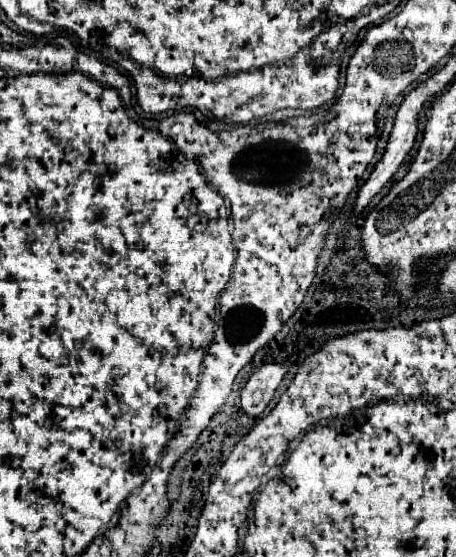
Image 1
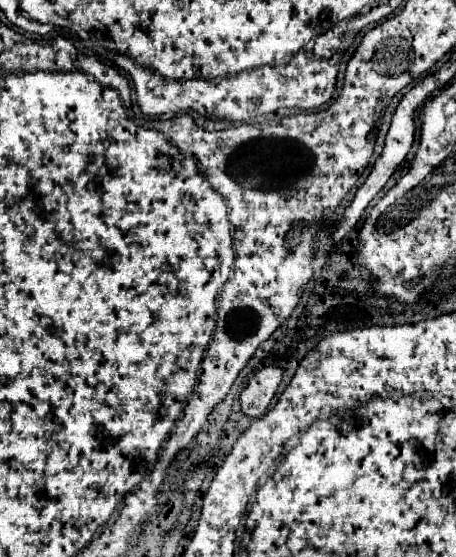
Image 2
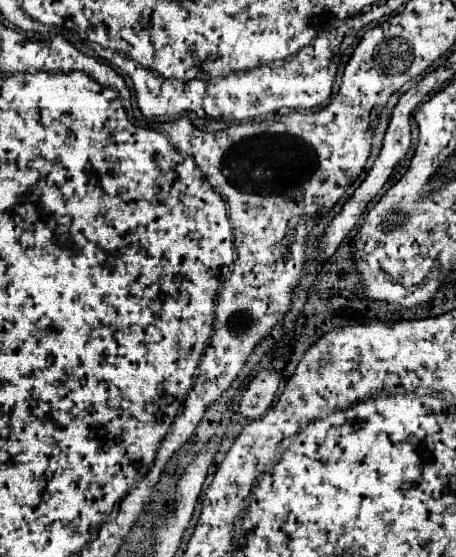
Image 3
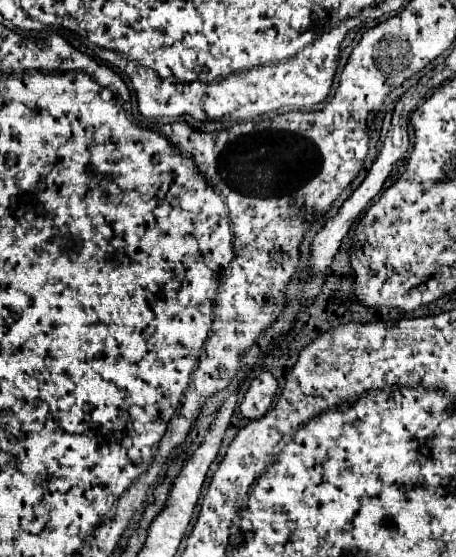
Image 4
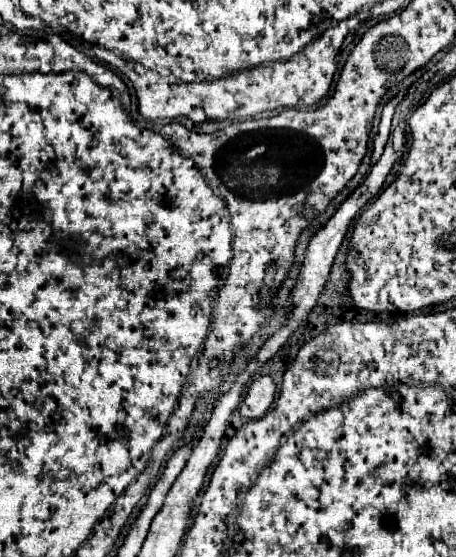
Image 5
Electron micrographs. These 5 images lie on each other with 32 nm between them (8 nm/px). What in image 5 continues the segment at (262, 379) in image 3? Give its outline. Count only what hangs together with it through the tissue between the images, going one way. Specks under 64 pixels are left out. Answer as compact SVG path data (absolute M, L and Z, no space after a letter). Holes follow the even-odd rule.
M258 376L250 384L250 388L246 392L246 398L238 408L240 416L250 418L250 420L262 418L270 410L272 402L274 402L274 394L276 394L274 380L270 376Z

